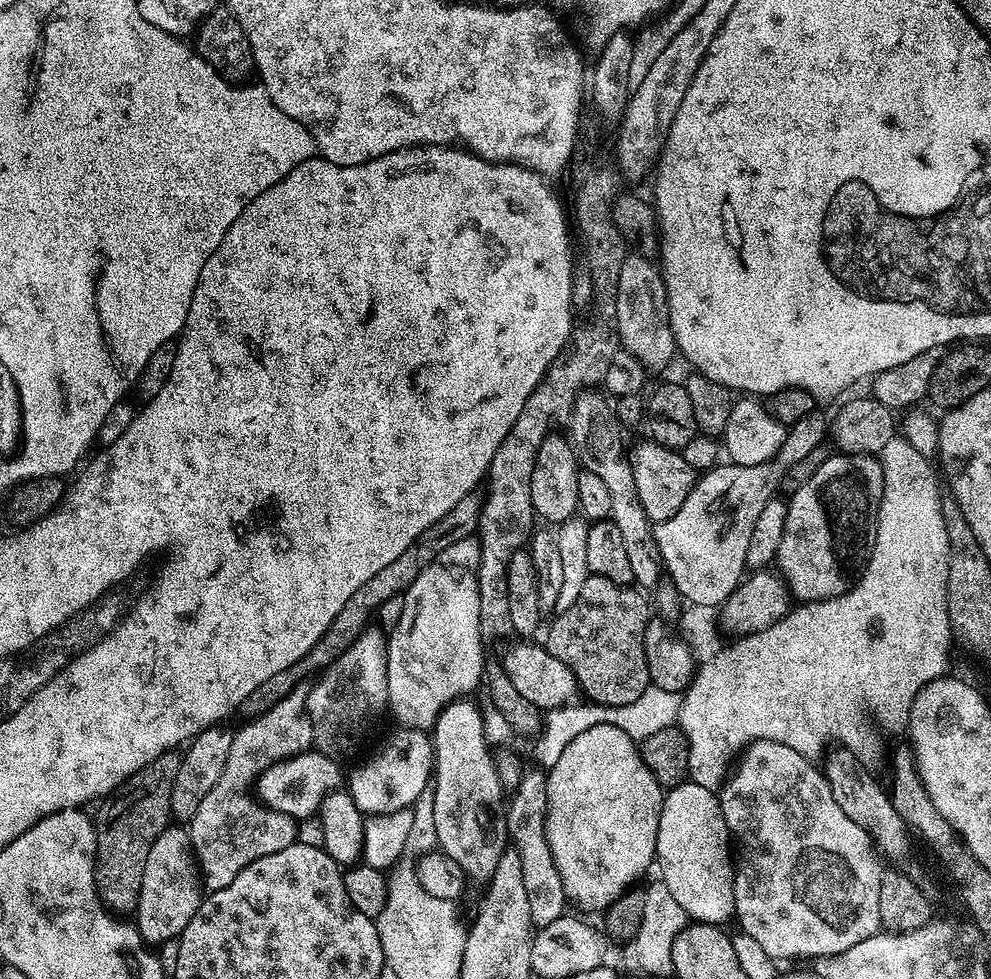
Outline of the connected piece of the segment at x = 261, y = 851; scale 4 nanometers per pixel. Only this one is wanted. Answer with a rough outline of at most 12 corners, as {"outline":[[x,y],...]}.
{"outline":[[293,690],[231,733],[186,831],[205,889],[297,843],[298,824],[247,796],[309,751]]}

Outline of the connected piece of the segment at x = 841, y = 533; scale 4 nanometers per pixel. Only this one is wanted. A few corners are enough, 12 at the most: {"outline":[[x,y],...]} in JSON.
{"outline":[[832,454],[787,501],[778,565],[829,600],[872,557],[884,468]]}

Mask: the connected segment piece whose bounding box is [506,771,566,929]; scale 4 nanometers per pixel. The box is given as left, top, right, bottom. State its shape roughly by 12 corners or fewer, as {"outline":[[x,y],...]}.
{"outline":[[525,771],[506,804],[508,838],[537,929],[566,912],[546,842],[543,771]]}

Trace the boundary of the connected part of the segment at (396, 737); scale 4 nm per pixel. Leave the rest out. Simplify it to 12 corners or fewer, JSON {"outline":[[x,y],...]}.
{"outline":[[401,727],[346,776],[363,814],[412,806],[434,776],[427,731]]}

